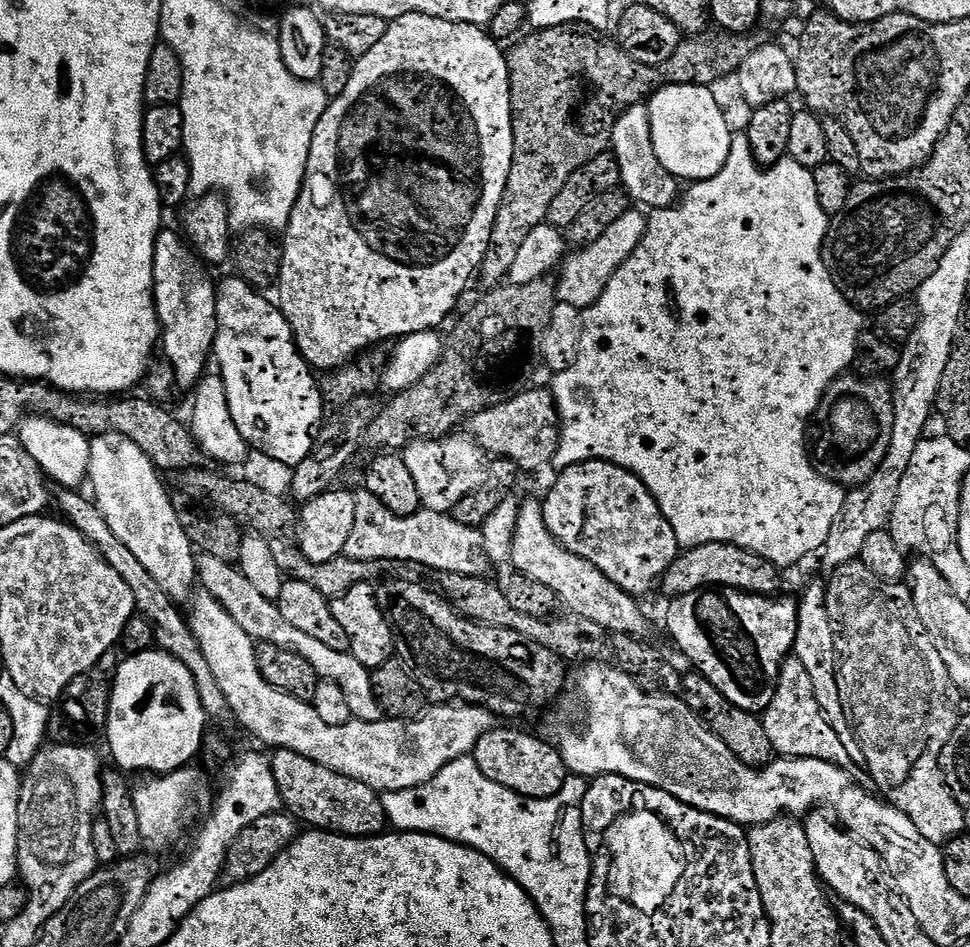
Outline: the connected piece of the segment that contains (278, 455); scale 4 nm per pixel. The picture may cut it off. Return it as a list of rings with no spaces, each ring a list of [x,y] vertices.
[[[229,274],[224,281],[219,281],[216,284],[216,342],[214,345],[214,360],[215,363],[216,360],[220,363],[218,373],[224,379],[226,402],[229,403],[230,415],[234,420],[235,426],[238,428],[238,433],[255,451],[257,448],[262,455],[269,456],[270,459],[277,460],[280,464],[295,466],[301,464],[312,453],[312,447],[316,444],[316,435],[320,433],[321,427],[325,423],[326,417],[323,410],[323,400],[320,397],[320,385],[317,377],[314,375],[313,369],[309,368],[296,348],[296,339],[292,337],[292,327],[288,324],[288,320],[284,317],[284,313],[280,311],[279,307],[273,301],[271,304],[264,296],[267,295],[261,294],[251,284],[248,284],[235,274]]]

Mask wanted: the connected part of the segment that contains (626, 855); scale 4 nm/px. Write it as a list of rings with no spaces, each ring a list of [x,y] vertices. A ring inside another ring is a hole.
[[[644,813],[626,815],[619,831],[610,832],[610,840],[612,850],[606,850],[606,858],[612,859],[612,864],[608,866],[614,868],[618,892],[634,900],[638,906],[642,906],[642,910],[654,910],[666,898],[666,890],[674,890],[674,878],[678,878],[682,870],[678,844],[668,834],[668,830],[664,830],[664,826],[652,818],[652,814],[646,816]],[[620,862],[622,870],[618,866]]]

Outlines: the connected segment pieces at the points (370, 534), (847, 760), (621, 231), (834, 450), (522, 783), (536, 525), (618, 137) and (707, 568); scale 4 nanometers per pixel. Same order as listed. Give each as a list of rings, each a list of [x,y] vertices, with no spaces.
[[[359,489],[355,494],[354,527],[346,540],[344,555],[356,561],[400,560],[418,562],[425,569],[446,573],[460,573],[467,576],[487,575],[489,555],[484,548],[481,529],[470,528],[454,520],[449,513],[421,508],[414,515],[396,515],[388,510],[369,491]]]
[[[795,658],[785,660],[780,667],[780,677],[776,683],[776,693],[770,706],[762,713],[764,729],[770,737],[773,753],[784,758],[797,756],[798,758],[818,758],[822,762],[830,762],[842,770],[846,770],[855,778],[857,784],[863,788],[871,789],[873,782],[871,776],[861,765],[855,764],[850,755],[846,754],[841,739],[834,734],[830,722],[824,717],[818,702],[815,700],[813,683],[802,662]]]
[[[630,210],[622,214],[622,218],[618,218],[618,222],[614,222],[614,226],[610,226],[606,234],[598,238],[598,242],[577,247],[573,256],[565,258],[564,265],[560,268],[560,280],[555,281],[559,303],[583,310],[598,302],[598,298],[602,298],[610,278],[614,278],[614,274],[624,265],[626,258],[634,254],[634,250],[646,234],[648,216],[643,211],[636,211],[640,210]]]
[[[854,374],[837,379],[828,388],[812,419],[810,455],[815,469],[827,480],[846,488],[867,481],[888,452],[894,424],[893,410],[893,387],[887,379]]]
[[[493,726],[486,734],[482,734],[482,738],[478,738],[470,755],[478,762],[478,770],[482,770],[490,782],[498,782],[498,786],[506,786],[506,790],[514,790],[529,800],[545,800],[547,796],[558,795],[570,775],[564,759],[560,757],[559,748],[549,741],[548,744],[516,728]]]
[[[539,499],[528,500],[520,504],[517,516],[517,528],[512,536],[510,561],[517,573],[534,578],[534,582],[542,582],[558,594],[561,605],[571,615],[590,618],[590,622],[598,622],[605,632],[618,636],[633,638],[647,637],[648,620],[640,609],[641,601],[615,585],[612,579],[602,570],[598,570],[589,560],[566,550],[550,534],[544,517],[544,506]]]
[[[647,103],[636,104],[632,108],[627,108],[616,119],[616,125],[612,128],[610,148],[620,167],[620,182],[623,191],[628,194],[629,201],[636,203],[637,200],[638,203],[645,204],[645,206],[640,205],[645,209],[655,210],[657,208],[670,208],[681,199],[681,181],[667,172],[655,154]]]
[[[714,542],[681,551],[675,562],[664,571],[662,585],[668,598],[700,592],[704,588],[736,588],[756,596],[776,596],[781,591],[780,576],[781,569],[766,558],[733,544]]]

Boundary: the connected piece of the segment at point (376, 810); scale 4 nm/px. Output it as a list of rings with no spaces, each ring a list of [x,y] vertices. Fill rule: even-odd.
[[[279,749],[271,753],[272,769],[274,770],[274,780],[278,782],[278,790],[283,807],[297,821],[305,820],[308,826],[316,830],[325,832],[335,832],[338,836],[379,836],[385,831],[388,824],[388,815],[384,813],[384,807],[380,801],[380,796],[366,782],[358,782],[346,774],[338,774],[310,758],[303,757],[302,754],[295,753],[290,749]]]

